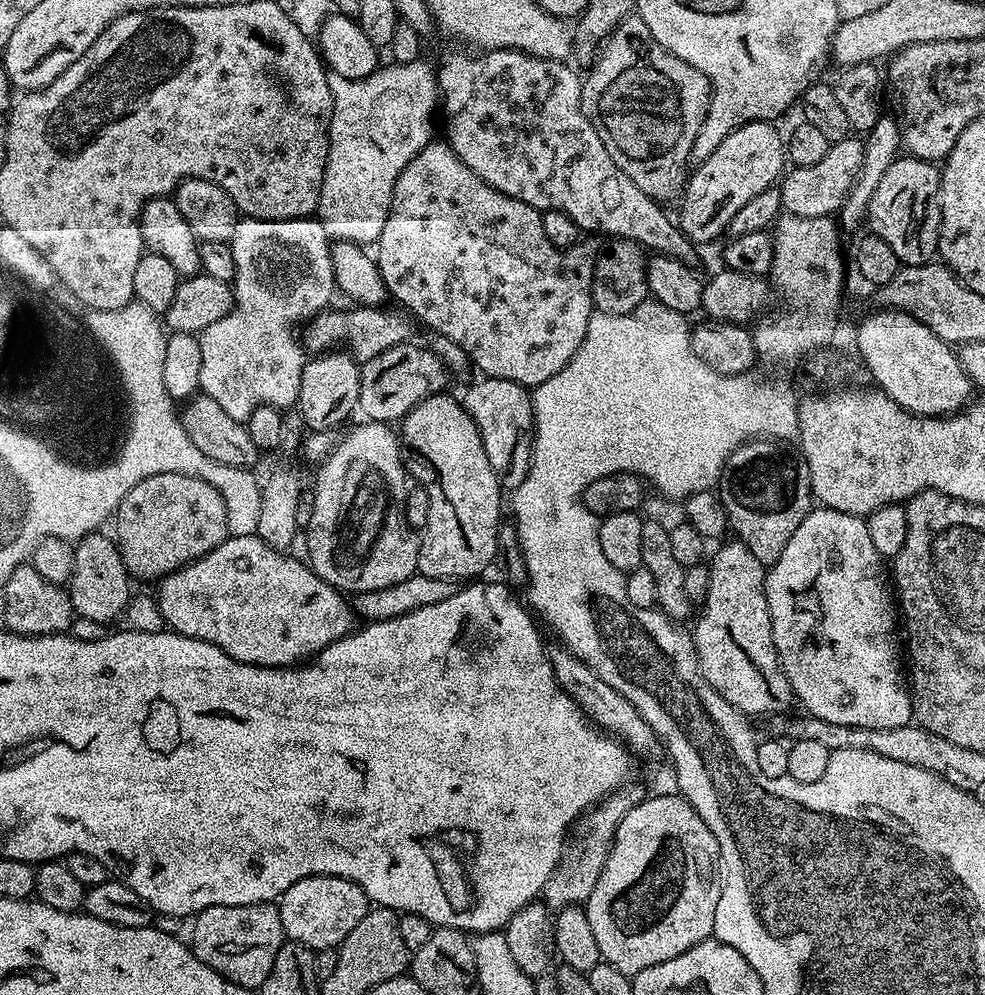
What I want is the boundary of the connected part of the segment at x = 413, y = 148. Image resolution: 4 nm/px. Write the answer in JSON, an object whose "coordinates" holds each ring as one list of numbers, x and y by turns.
{"coordinates":[[423,59,415,60,409,64,397,64,395,62,385,63,377,67,375,72,371,72,366,78,361,80,351,80,342,78,338,74,328,72,328,85,332,95,332,121,330,122,330,134,328,135,328,165,324,171,324,181,320,191,320,207,318,209,319,219,328,230,329,237,336,240,348,240,351,244,361,246,375,245,376,239,382,234,382,226,386,226,386,218,390,214,392,205,392,195,394,194,394,182,398,182,398,174,421,152,427,144,433,143,432,136,432,115,438,112,438,76,428,64,424,64]]}

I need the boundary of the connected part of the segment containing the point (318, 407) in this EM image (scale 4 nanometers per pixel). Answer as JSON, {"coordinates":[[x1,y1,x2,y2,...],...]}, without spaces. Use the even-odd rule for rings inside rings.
{"coordinates":[[342,350,309,359,303,368,296,406,303,425,311,431,329,431,344,421,357,407,360,389,360,367,353,357]]}

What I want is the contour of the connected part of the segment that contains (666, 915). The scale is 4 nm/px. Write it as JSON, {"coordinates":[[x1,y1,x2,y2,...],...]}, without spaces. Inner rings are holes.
{"coordinates":[[679,794,649,795,622,818,598,886,594,886,594,894,590,894,586,905,601,961,631,978,642,970,650,970,650,966,658,966,658,962,670,962,670,958,678,958,678,954,709,939,713,935,721,883,720,847,710,826,698,818,694,806]]}

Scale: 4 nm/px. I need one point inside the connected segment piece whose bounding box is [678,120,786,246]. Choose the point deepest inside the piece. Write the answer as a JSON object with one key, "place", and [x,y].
{"place":[752,159]}

